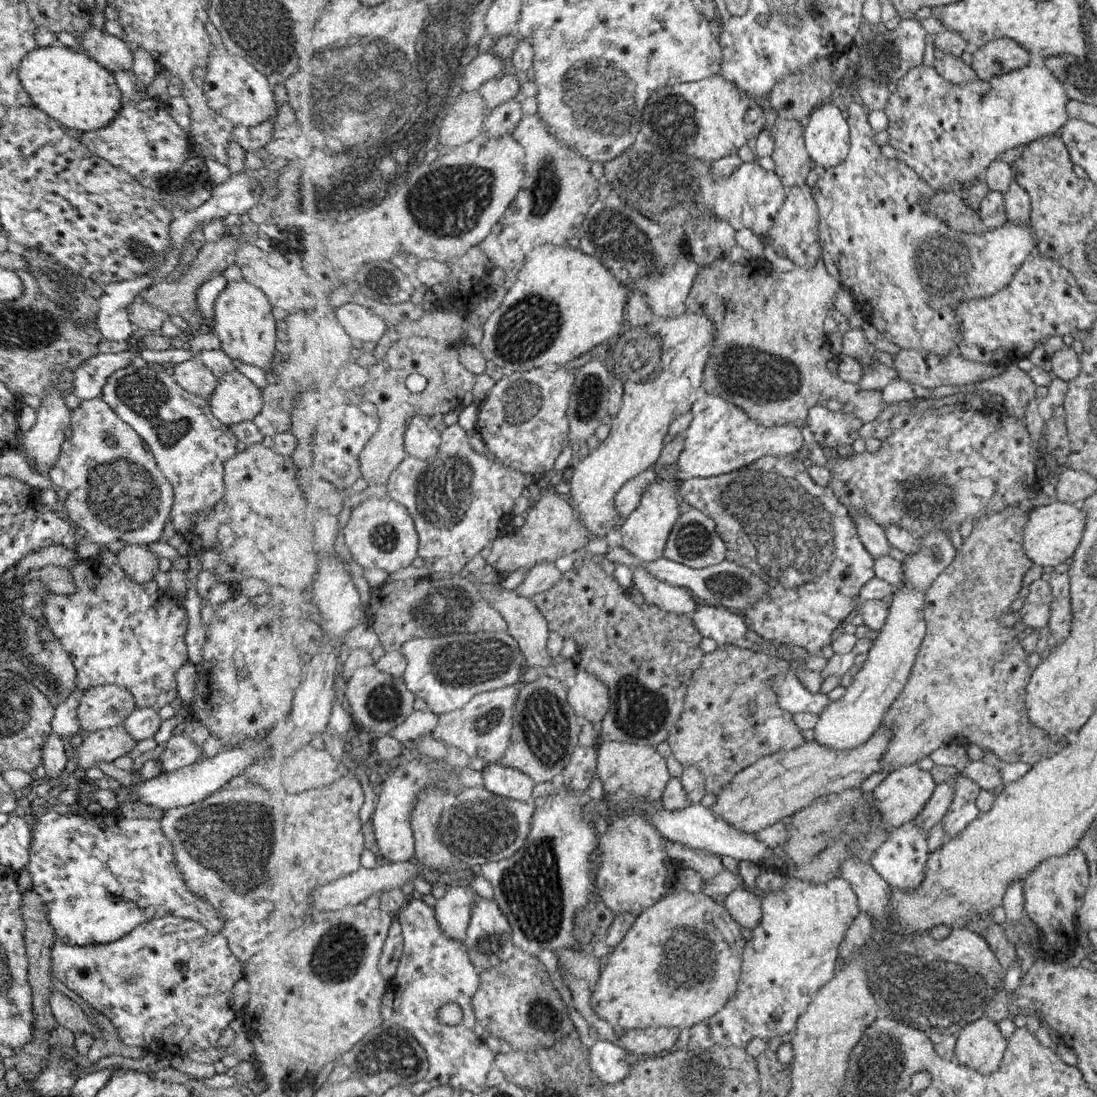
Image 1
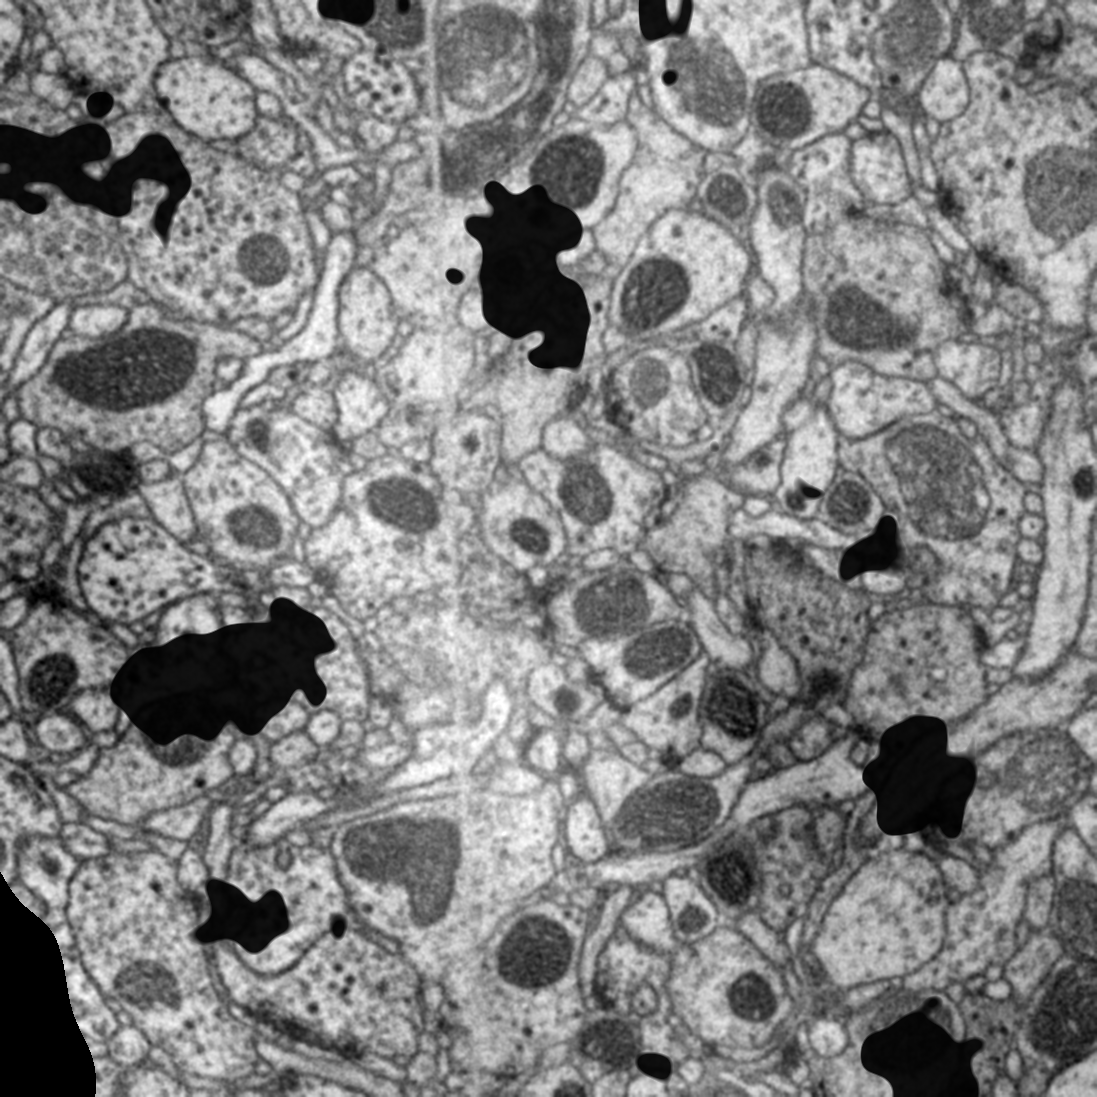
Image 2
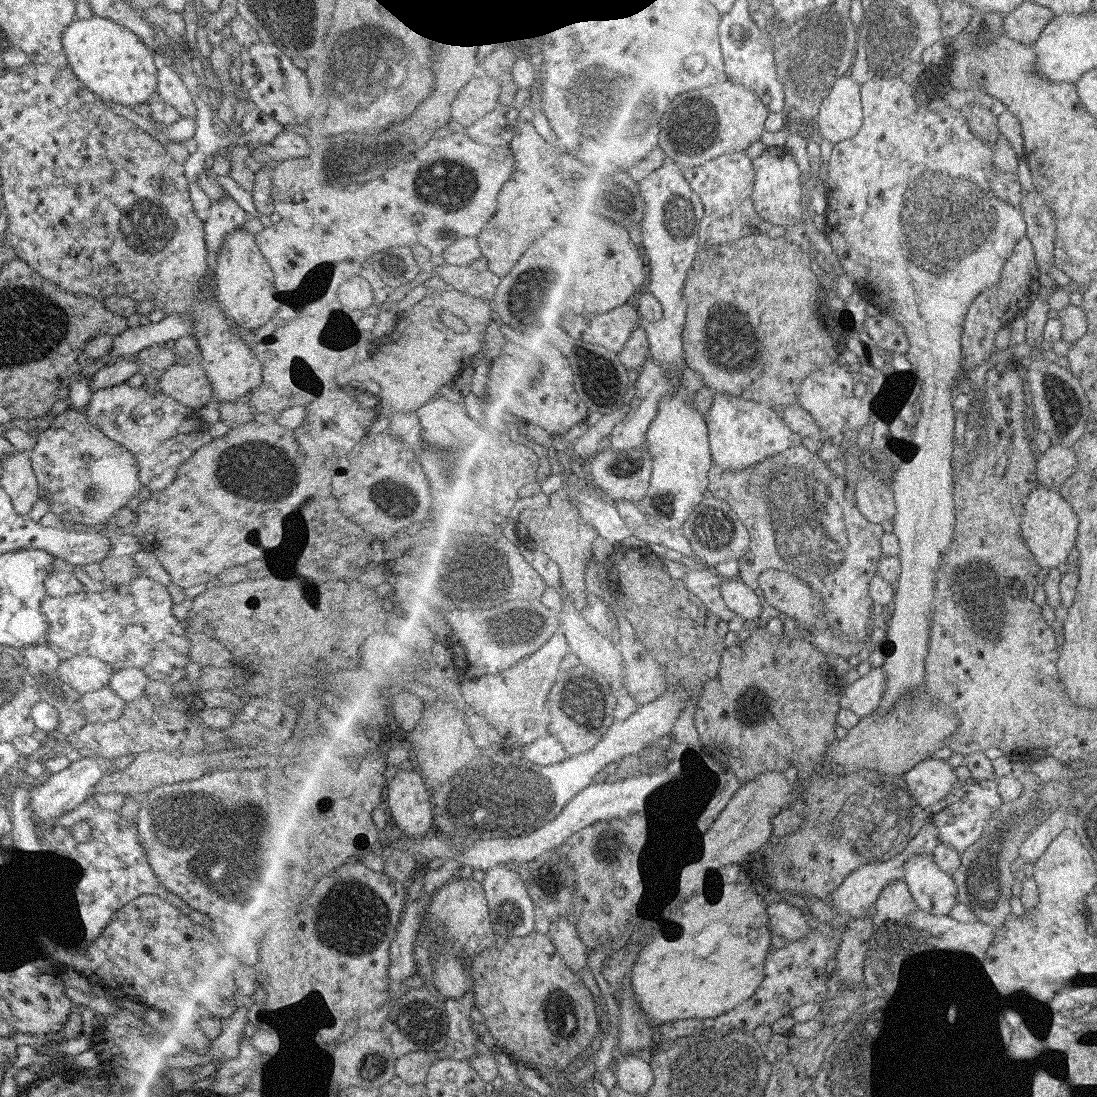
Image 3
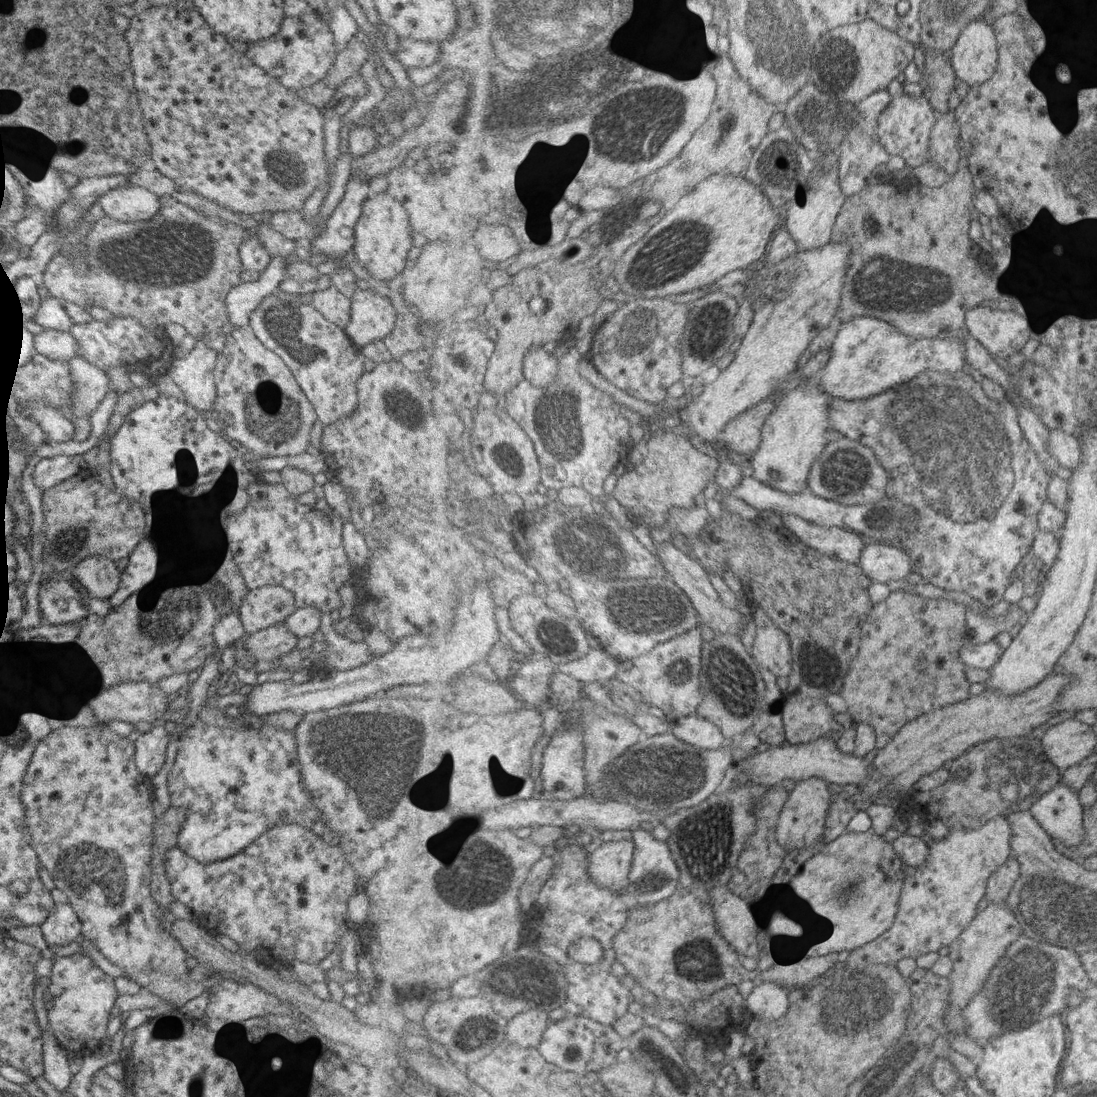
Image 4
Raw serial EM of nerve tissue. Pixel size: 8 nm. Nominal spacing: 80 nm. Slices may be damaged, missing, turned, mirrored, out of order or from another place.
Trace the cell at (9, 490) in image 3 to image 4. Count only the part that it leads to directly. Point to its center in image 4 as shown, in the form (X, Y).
(193, 375)

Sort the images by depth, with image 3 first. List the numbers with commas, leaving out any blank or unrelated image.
3, 2, 4, 1

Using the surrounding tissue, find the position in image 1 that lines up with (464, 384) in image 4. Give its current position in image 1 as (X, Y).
(342, 463)

